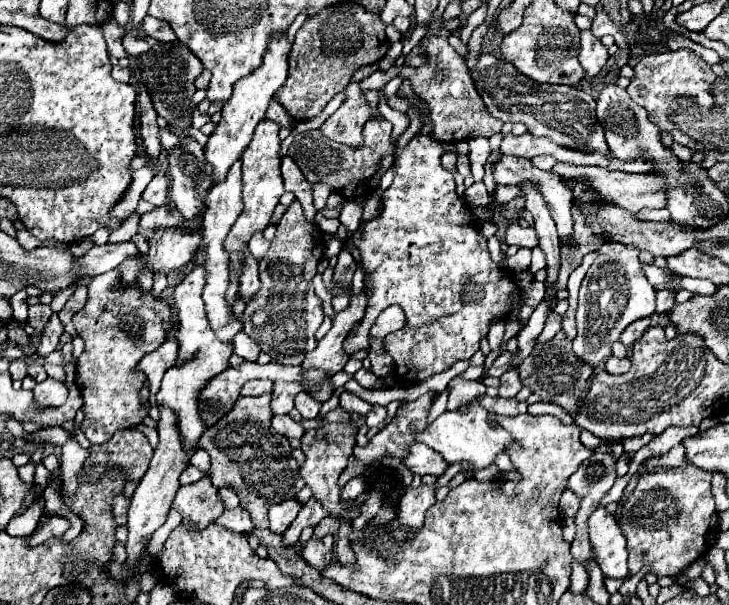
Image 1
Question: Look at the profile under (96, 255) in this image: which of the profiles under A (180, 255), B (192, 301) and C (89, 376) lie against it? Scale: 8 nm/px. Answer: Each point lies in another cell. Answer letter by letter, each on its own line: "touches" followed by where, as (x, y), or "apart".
A: touches (126, 258)
B: apart
C: touches (105, 271)

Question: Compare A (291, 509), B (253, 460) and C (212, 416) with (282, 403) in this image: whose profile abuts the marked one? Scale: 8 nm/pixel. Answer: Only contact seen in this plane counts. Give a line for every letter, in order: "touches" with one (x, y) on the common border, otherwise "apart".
A: apart
B: touches (269, 404)
C: touches (287, 381)

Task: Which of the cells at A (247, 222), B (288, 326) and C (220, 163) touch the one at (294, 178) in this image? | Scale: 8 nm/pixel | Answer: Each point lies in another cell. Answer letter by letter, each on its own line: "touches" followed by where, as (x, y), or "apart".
A: touches (281, 174)
B: touches (303, 212)
C: apart

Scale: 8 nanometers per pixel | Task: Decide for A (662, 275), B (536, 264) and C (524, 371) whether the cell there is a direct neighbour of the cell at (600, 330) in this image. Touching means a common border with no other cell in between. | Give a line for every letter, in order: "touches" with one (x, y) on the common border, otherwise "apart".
A: touches (646, 277)
B: apart
C: touches (578, 358)

